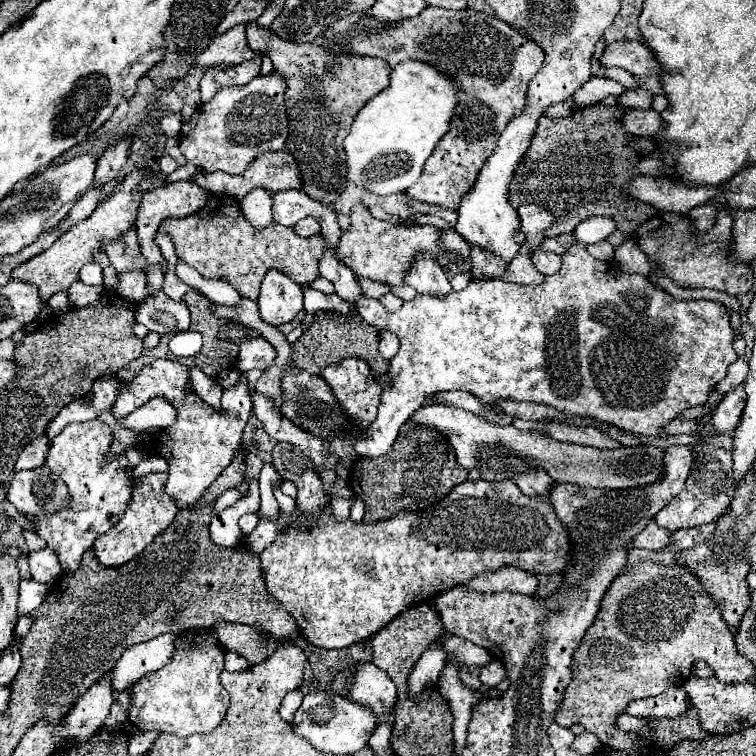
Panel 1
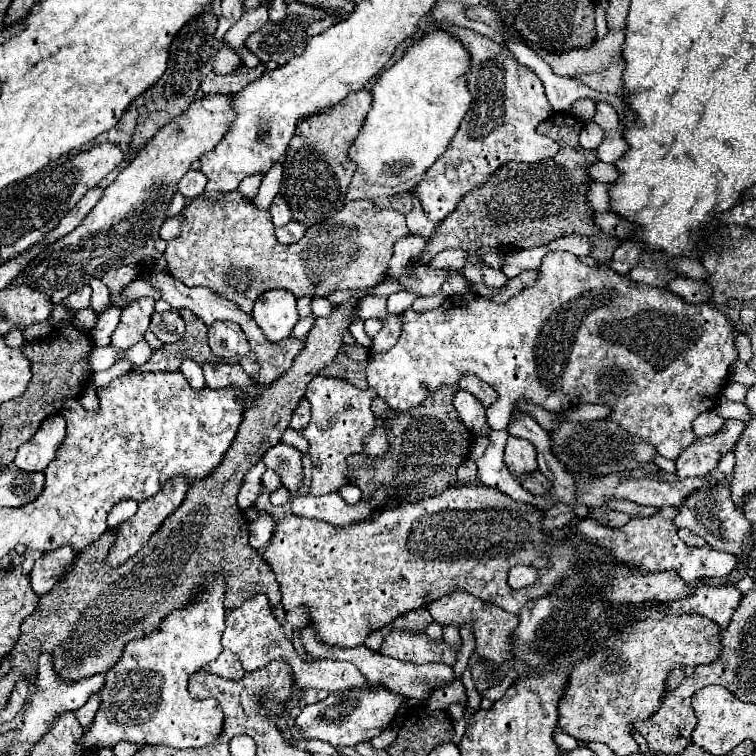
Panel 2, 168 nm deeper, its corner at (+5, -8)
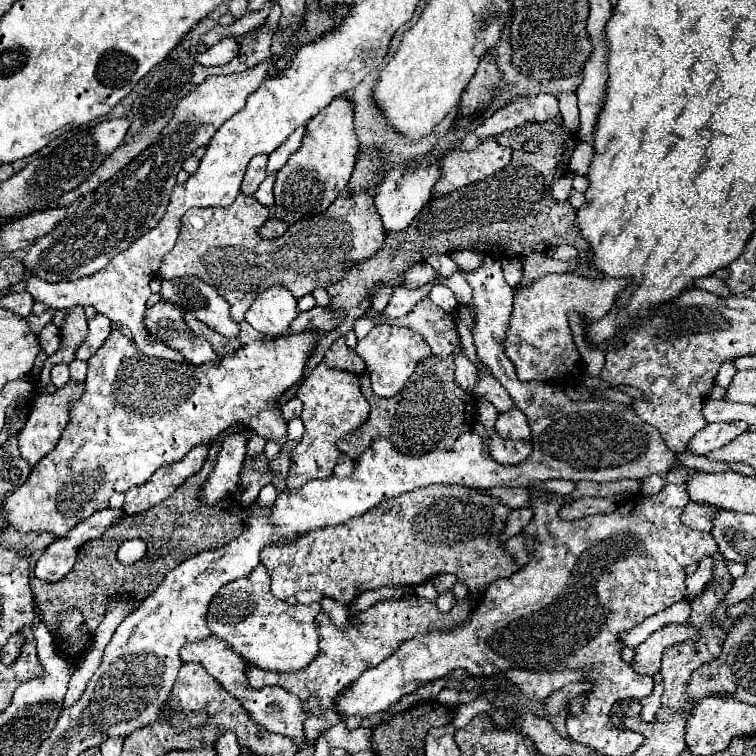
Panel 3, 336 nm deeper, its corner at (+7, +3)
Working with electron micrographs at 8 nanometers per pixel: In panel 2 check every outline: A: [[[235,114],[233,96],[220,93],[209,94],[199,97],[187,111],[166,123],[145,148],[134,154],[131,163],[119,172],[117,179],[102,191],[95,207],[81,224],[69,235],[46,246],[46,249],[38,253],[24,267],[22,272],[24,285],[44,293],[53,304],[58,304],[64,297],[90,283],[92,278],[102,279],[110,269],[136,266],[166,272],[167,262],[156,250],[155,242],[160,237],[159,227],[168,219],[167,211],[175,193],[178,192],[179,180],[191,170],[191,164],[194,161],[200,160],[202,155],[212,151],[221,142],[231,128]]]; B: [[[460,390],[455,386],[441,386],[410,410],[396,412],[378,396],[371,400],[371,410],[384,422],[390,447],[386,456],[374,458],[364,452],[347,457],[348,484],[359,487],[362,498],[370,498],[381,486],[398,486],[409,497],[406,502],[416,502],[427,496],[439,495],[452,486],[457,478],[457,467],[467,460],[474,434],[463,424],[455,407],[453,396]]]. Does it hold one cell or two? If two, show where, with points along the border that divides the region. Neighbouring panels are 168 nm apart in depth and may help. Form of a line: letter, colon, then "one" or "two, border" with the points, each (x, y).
A: one
B: one

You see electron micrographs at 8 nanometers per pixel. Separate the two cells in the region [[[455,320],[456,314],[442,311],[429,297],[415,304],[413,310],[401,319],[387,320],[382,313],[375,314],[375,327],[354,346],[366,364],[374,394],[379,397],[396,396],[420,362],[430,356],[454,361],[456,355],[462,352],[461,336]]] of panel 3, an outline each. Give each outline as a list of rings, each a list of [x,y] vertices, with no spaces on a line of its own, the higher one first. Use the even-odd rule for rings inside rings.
[[[429,297],[415,304],[413,310],[401,319],[387,320],[382,313],[374,316],[374,323],[411,328],[421,333],[434,356],[451,361],[462,352],[461,336],[455,320],[456,314],[442,311]]]
[[[375,323],[375,327],[365,338],[358,340],[354,350],[366,364],[366,371],[371,376],[370,384],[374,394],[379,397],[396,396],[408,383],[409,377],[424,362],[433,355],[425,337],[411,328]]]

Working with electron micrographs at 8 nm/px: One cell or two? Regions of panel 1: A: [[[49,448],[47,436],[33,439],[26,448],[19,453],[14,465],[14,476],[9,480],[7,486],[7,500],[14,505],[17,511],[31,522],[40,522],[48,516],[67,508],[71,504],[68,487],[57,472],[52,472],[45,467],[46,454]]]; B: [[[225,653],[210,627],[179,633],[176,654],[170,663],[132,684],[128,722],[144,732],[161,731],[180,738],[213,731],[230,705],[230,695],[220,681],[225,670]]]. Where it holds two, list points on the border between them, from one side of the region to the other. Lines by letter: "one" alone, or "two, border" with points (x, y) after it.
A: two, border (44, 466), (19, 470), (14, 474)
B: one

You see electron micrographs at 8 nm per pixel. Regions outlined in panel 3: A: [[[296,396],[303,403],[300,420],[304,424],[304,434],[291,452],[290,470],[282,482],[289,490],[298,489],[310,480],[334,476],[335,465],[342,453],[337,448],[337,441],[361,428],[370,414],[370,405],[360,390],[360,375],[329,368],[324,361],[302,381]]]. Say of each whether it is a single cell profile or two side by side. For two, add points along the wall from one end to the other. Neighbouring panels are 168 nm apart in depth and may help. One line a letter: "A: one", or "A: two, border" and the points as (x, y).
A: one

